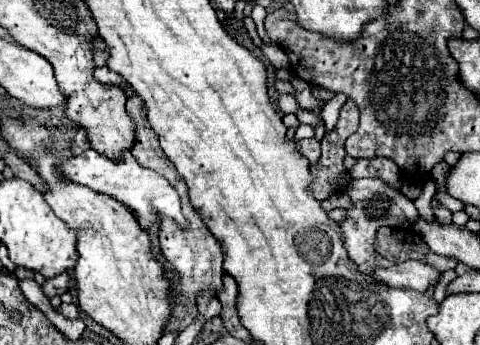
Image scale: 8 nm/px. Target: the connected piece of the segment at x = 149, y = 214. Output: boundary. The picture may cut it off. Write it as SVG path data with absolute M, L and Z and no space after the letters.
M86 150L80 156L68 158L60 164L60 174L76 184L88 186L96 192L104 192L116 200L120 200L122 204L126 204L130 210L134 210L134 214L138 216L138 222L142 228L148 228L152 222L158 222L160 216L168 216L174 218L182 228L188 226L186 218L180 212L180 198L176 194L176 190L168 184L166 178L158 176L156 172L142 168L136 158L130 152L124 152L124 160L122 162L114 162L108 160L106 156L94 152L94 150Z

